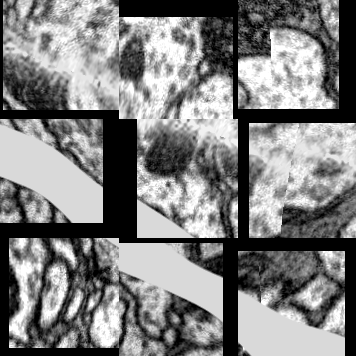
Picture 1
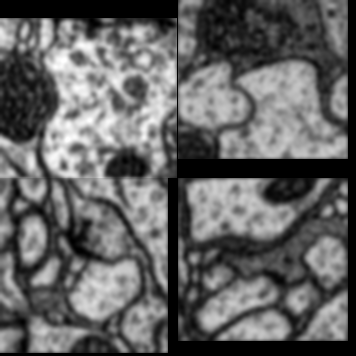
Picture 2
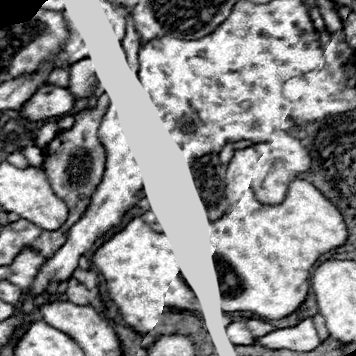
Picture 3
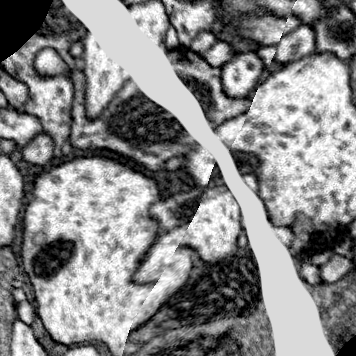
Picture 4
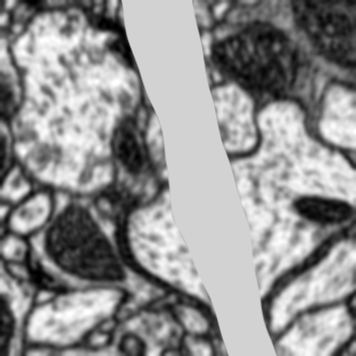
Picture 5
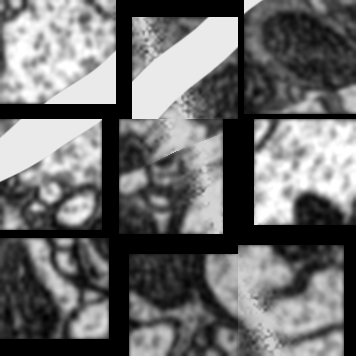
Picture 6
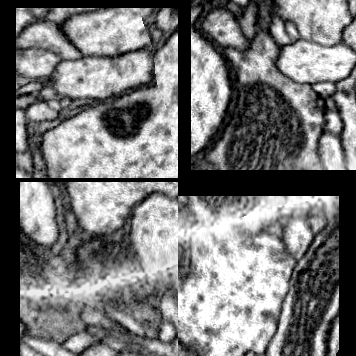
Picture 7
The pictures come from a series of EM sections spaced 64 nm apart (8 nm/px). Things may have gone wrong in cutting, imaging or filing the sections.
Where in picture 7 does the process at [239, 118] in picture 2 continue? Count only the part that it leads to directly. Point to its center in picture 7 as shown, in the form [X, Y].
[162, 230]

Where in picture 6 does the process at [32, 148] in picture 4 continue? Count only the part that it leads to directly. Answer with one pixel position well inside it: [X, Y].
[234, 344]

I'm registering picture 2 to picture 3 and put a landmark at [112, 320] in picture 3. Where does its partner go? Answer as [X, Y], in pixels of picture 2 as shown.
[255, 261]

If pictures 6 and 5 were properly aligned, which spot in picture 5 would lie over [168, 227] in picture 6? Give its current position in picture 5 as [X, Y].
[111, 231]

